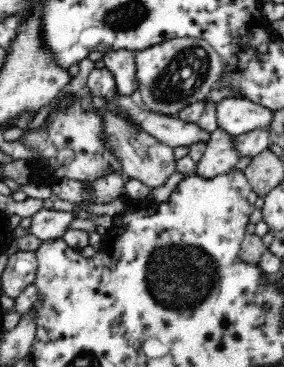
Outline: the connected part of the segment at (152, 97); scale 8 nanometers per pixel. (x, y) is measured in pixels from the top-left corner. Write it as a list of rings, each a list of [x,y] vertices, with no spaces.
[[[175,38],[134,51],[135,77],[147,110],[176,115],[186,105],[203,102],[223,71],[221,56],[203,38]]]

